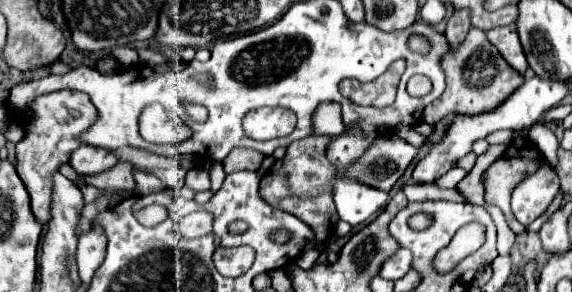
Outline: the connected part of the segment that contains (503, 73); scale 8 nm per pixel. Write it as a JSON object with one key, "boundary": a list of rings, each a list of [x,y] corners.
{"boundary":[[[471,28],[459,48],[455,50],[449,48],[441,56],[441,68],[445,72],[447,88],[435,102],[431,102],[423,110],[423,122],[427,124],[435,124],[453,112],[455,114],[479,114],[479,110],[491,110],[491,106],[497,106],[499,102],[503,102],[503,98],[507,98],[507,94],[511,94],[515,86],[523,84],[523,76],[515,74],[515,70],[507,66],[499,50],[487,40],[485,32],[479,28]]]}

